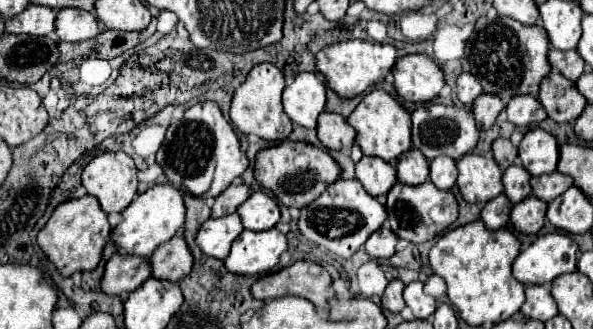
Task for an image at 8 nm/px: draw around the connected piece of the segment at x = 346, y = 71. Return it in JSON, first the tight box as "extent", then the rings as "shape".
{"extent":[317,40,397,98],"shape":[[[347,40],[323,48],[317,54],[317,70],[325,76],[327,86],[343,98],[353,98],[383,80],[397,60],[397,48],[391,44],[375,44],[363,40]]]}

